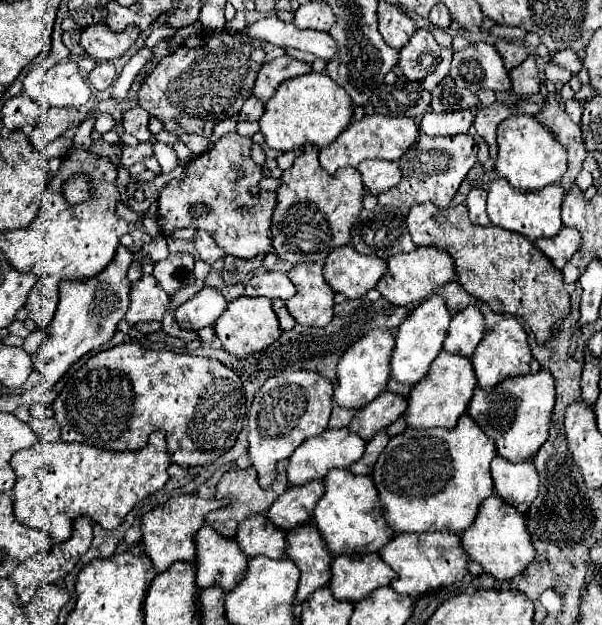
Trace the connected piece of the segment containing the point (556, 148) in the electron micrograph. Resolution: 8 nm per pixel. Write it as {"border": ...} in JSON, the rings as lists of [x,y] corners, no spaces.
{"border":[[[511,115],[497,129],[499,159],[495,169],[501,177],[511,181],[517,189],[539,191],[553,185],[567,171],[567,149],[557,141],[553,131],[537,121],[533,115]]]}

